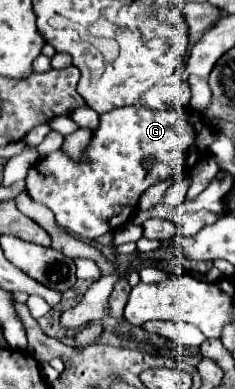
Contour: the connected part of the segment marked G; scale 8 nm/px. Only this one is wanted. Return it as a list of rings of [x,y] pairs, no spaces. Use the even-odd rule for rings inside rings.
[[[142,105],[112,109],[100,115],[98,129],[94,129],[84,151],[84,159],[88,161],[74,161],[68,153],[58,149],[30,167],[26,175],[26,189],[34,201],[46,205],[54,213],[56,223],[62,229],[92,241],[130,221],[140,195],[156,181],[166,179],[168,165],[176,157],[184,157],[186,165],[194,163],[188,161],[186,155],[196,143],[196,129],[190,117],[192,113],[188,113],[186,135],[184,111],[152,111]],[[148,155],[156,159],[150,173],[146,173],[140,165]]]

